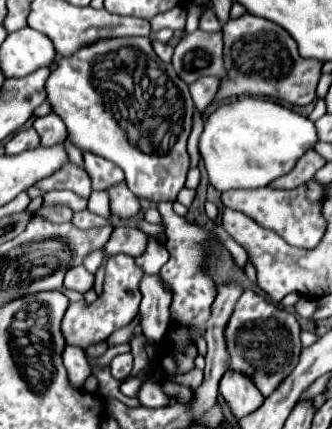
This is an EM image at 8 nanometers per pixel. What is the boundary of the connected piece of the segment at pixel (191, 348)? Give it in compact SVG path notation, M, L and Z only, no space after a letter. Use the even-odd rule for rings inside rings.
M158 202L158 212L164 218L165 235L166 235L166 248L170 254L170 260L164 266L164 282L170 286L174 300L170 306L172 312L172 338L174 344L162 344L160 350L164 348L172 348L172 356L180 366L180 372L186 372L190 368L194 368L194 358L196 358L196 334L204 334L206 330L206 322L210 318L210 306L212 300L216 296L214 284L212 280L200 270L202 266L202 258L208 246L208 232L188 224L182 216L178 216L172 210L172 202Z

